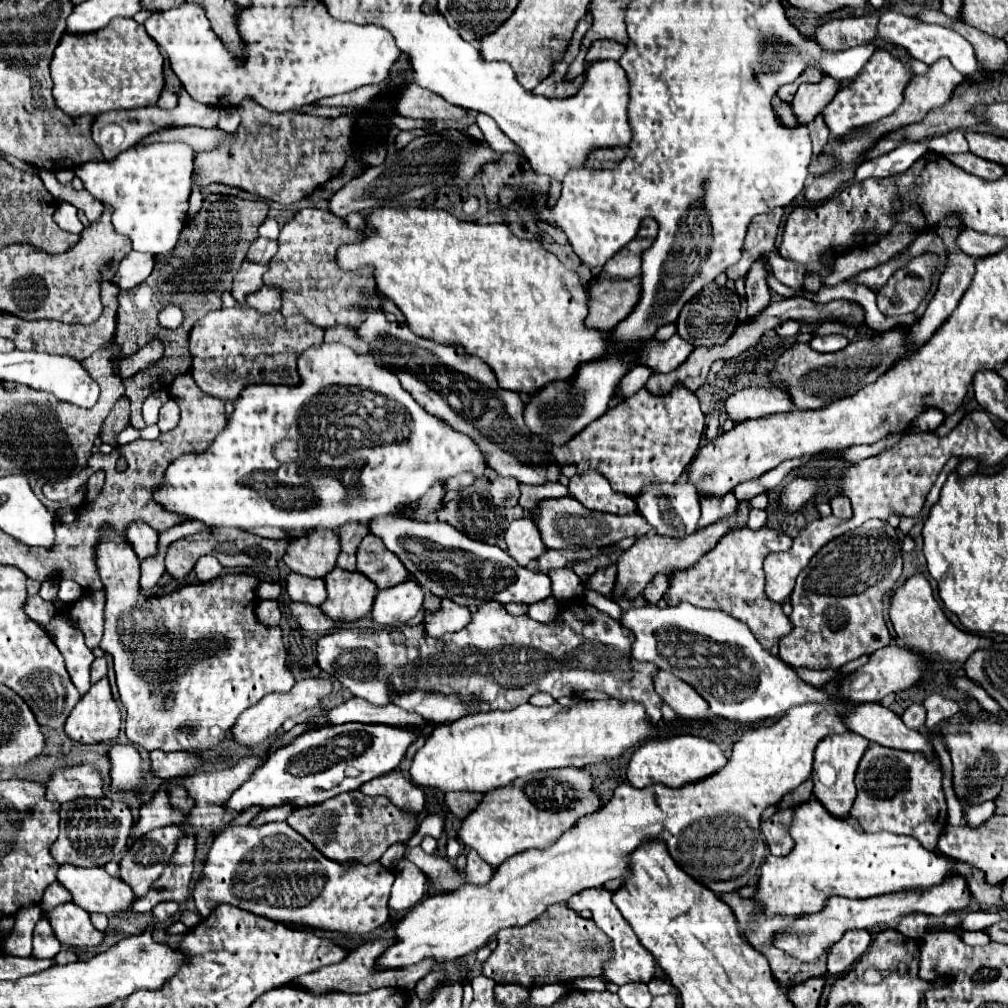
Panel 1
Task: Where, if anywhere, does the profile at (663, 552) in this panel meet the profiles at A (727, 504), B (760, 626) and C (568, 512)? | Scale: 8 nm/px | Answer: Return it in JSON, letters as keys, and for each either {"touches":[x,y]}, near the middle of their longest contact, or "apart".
{"A":{"touches":[723,519]},"B":{"touches":[709,550]},"C":{"touches":[644,534]}}

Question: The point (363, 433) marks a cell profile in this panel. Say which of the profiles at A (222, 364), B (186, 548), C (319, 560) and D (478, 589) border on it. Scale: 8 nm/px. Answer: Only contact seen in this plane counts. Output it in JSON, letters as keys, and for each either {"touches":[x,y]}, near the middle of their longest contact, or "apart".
{"A":{"touches":[283,382]},"B":{"touches":[228,527]},"C":{"touches":[324,529]},"D":{"touches":[381,516]}}

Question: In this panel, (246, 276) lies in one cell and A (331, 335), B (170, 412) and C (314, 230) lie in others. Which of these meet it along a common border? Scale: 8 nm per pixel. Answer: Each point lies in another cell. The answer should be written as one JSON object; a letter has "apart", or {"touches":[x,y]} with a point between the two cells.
{"A":"apart","B":"apart","C":{"touches":[264,273]}}

